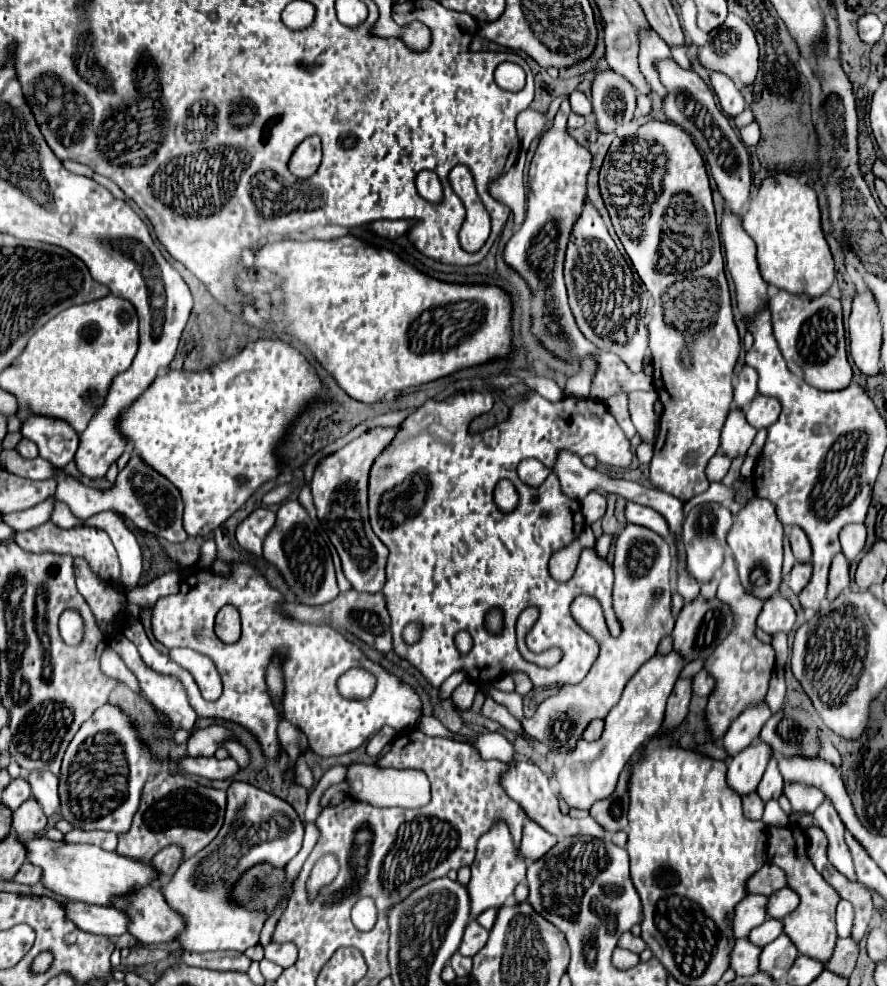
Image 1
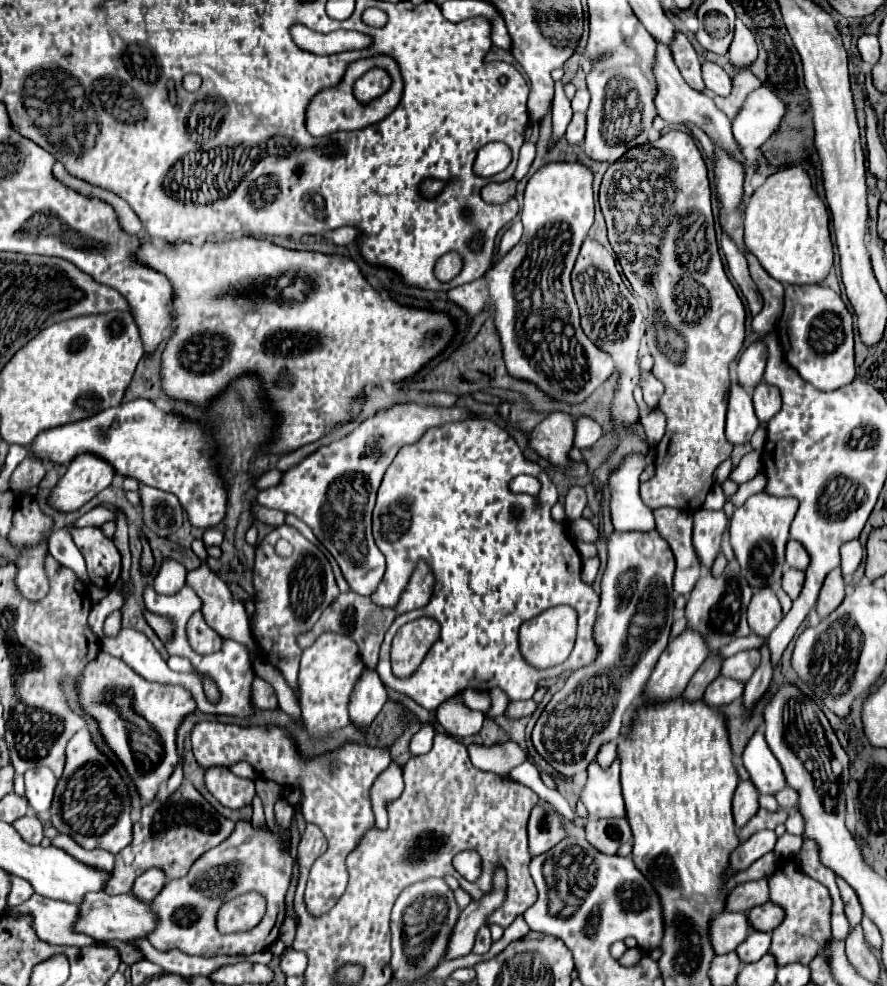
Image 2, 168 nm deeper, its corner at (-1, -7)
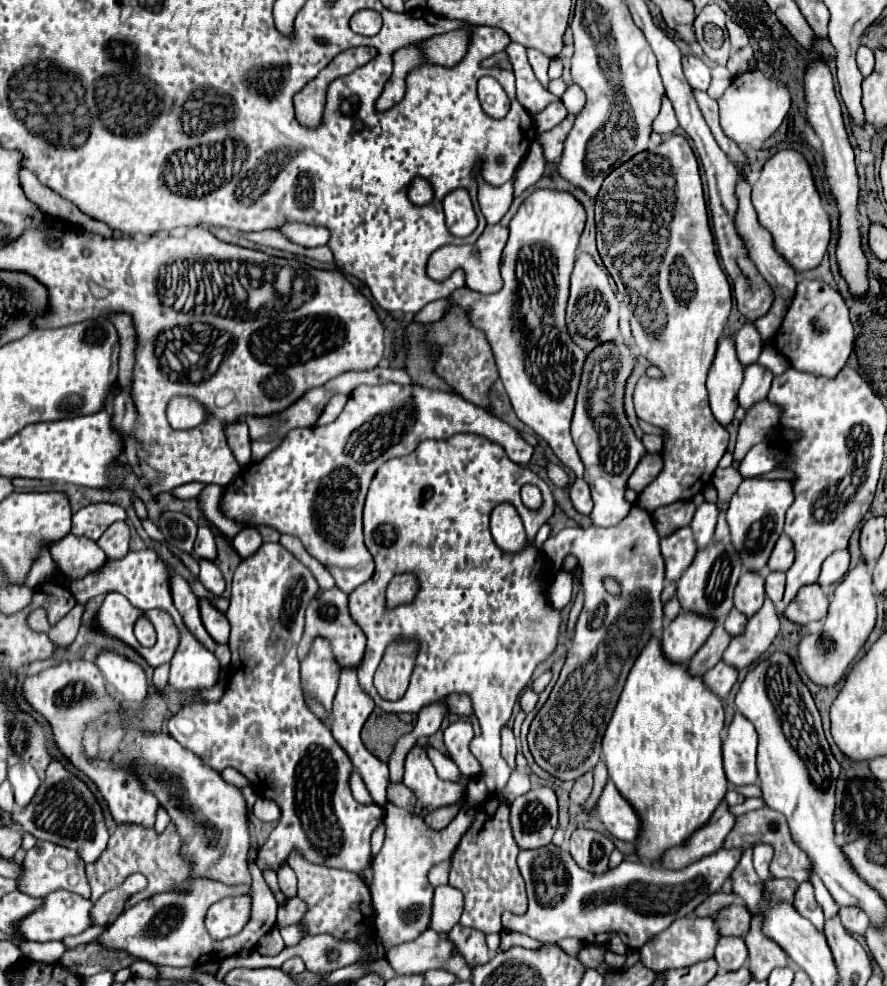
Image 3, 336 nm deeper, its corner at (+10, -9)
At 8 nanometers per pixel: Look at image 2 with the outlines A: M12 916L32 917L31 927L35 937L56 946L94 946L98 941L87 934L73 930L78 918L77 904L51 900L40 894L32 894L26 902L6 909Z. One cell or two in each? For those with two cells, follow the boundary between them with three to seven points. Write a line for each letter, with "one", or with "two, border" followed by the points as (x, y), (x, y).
A: one

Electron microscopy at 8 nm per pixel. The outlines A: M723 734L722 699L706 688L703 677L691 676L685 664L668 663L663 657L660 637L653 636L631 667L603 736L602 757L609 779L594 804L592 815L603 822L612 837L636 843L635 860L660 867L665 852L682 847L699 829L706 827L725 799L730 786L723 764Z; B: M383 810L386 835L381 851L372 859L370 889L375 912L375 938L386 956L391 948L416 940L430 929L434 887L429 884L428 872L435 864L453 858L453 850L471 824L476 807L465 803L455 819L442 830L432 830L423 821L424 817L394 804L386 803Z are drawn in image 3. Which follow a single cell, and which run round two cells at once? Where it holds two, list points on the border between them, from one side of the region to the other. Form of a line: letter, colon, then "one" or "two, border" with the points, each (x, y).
A: two, border (609, 778), (620, 795), (632, 807), (638, 818), (639, 828), (636, 842)
B: one

